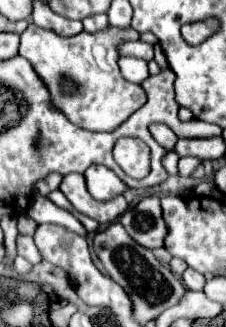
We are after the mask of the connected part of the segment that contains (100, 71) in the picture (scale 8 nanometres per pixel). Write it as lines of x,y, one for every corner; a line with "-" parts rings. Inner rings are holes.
30,23
22,33
20,55
36,67
38,75
50,89
52,101
72,123
90,131
114,131
146,103
144,89
136,83
126,81
118,69
118,45
124,41
136,41
138,37
140,33
132,27
120,29
112,25
96,33
82,31
74,37
60,37
54,31
46,31
-
64,79
70,79
76,85
72,93
62,91
60,85

